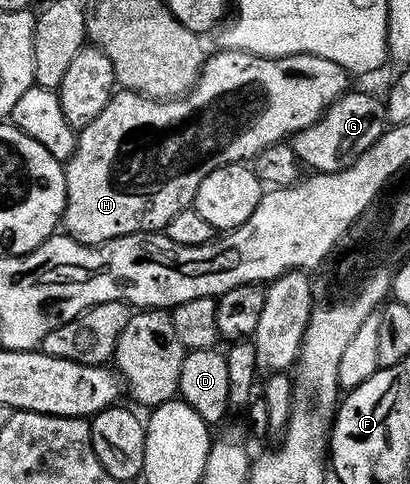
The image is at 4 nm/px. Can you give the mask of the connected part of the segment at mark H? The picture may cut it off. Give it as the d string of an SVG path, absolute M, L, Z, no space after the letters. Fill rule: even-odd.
M218 50L215 56L205 57L198 81L177 100L149 100L138 92L115 91L108 106L77 133L74 153L65 161L65 235L81 244L103 244L137 232L162 232L180 210L193 205L196 190L208 174L225 164L253 161L260 150L289 141L300 130L315 124L330 103L347 91L346 79L345 68L311 52L257 56Z

